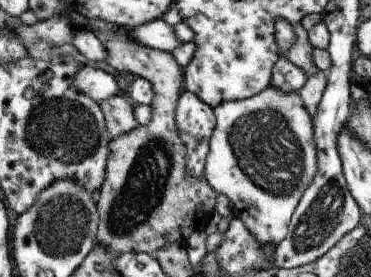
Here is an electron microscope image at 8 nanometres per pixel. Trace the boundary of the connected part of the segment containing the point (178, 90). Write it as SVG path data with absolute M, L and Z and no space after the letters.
M90 20L88 28L100 40L107 52L104 61L118 71L130 71L136 76L146 78L152 84L155 95L154 101L150 104L152 118L146 126L134 128L118 138L110 138L106 178L95 198L98 210L96 242L118 253L146 252L150 255L168 244L184 244L194 232L204 232L206 229L211 215L215 212L217 193L203 177L194 178L186 170L186 148L184 142L180 140L175 122L176 102L184 91L183 69L171 53L154 48L148 49L148 46L138 44L128 34L127 27L104 20Z

